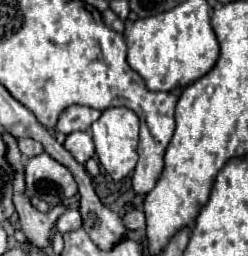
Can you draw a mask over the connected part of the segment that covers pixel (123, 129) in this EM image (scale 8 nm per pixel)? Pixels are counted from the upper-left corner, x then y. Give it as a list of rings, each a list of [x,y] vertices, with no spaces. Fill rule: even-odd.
[[[107,108],[101,118],[91,126],[91,136],[99,163],[113,180],[123,180],[133,172],[137,164],[137,142],[139,142],[139,118],[129,108]]]

